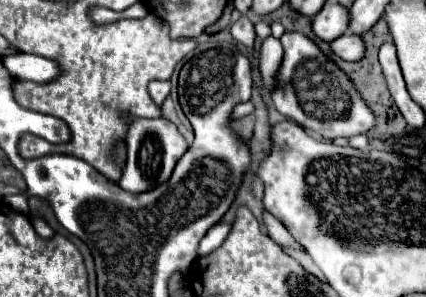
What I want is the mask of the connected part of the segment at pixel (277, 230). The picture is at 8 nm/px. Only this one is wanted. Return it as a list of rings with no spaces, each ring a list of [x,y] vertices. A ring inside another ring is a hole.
[[[264,213],[264,223],[266,223],[266,227],[268,227],[268,235],[270,235],[272,239],[276,239],[280,245],[300,247],[300,245],[294,241],[294,237],[284,229],[284,225],[282,225],[280,221],[276,221],[270,213]]]

